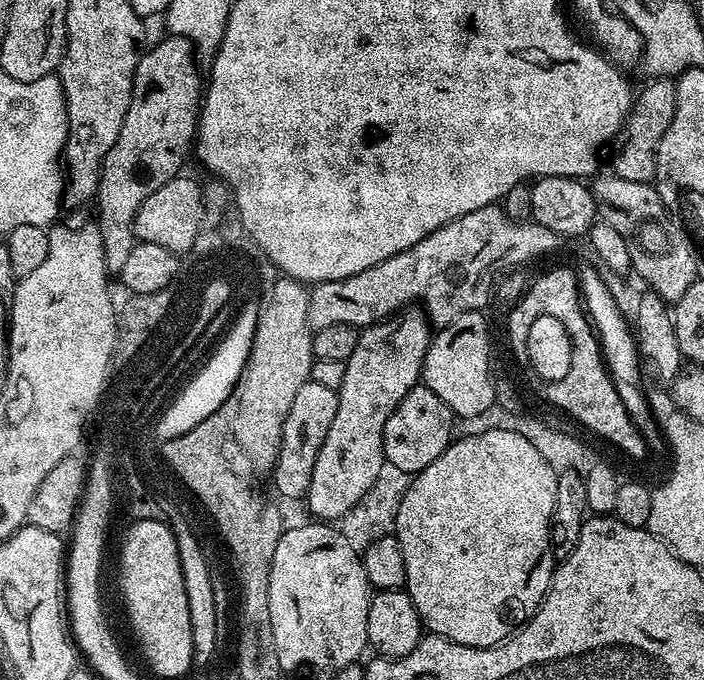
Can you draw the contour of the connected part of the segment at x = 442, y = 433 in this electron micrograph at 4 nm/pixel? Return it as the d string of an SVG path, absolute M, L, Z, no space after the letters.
M424 383L417 384L410 390L410 394L406 394L406 398L402 398L402 402L398 402L394 414L386 418L385 461L393 463L409 474L420 472L426 466L430 466L430 462L434 462L434 458L442 455L452 443L452 423L454 417L446 402L442 402L442 398L438 398L438 394L434 394L434 390L430 390Z

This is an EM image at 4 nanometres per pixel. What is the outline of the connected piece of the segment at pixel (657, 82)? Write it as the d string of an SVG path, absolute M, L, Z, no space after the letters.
M652 78L644 89L635 93L632 110L624 119L620 133L610 141L612 148L611 171L618 178L626 178L630 182L652 184L656 179L656 147L666 134L666 126L670 126L676 109L676 81L672 78Z

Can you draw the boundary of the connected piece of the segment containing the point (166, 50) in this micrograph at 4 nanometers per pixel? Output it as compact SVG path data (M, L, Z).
M165 35L165 40L160 40L152 49L149 47L143 53L138 62L138 66L134 70L134 86L132 87L132 97L130 98L130 110L126 110L126 118L122 122L122 130L118 134L118 142L114 142L114 146L110 146L110 150L104 159L104 169L100 172L100 186L96 189L94 197L94 205L96 204L96 212L100 215L98 219L98 227L102 234L102 250L104 251L104 261L108 267L109 273L119 274L122 266L126 266L126 258L130 258L132 248L138 243L136 232L134 230L134 218L138 214L138 206L142 206L142 202L146 202L146 198L150 198L150 194L154 194L158 190L158 186L166 186L166 182L170 182L174 177L181 175L184 159L187 158L189 149L193 147L198 121L200 119L200 105L202 103L202 76L200 80L200 72L196 69L196 58L198 52L193 47L193 43L186 37L176 35Z

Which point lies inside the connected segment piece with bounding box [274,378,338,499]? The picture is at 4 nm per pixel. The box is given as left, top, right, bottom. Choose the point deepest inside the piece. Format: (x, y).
(312, 413)

